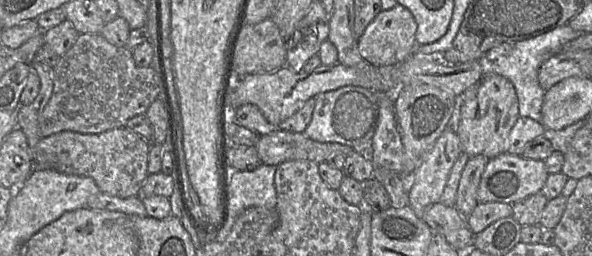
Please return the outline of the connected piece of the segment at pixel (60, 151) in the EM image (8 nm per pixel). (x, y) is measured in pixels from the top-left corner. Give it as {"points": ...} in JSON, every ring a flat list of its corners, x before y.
{"points":[[114,128,100,134,61,131,41,138,35,148,35,168,51,169,63,174,92,178,100,192,119,197,138,196,148,173,151,143,125,128]]}

